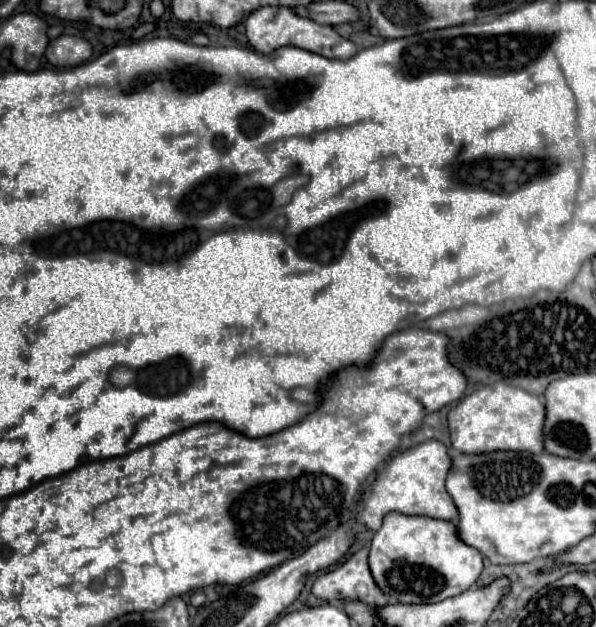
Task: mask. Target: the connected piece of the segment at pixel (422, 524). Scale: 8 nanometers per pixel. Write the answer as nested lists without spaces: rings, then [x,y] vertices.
[[[389,513],[383,519],[381,529],[375,533],[369,549],[369,569],[377,587],[387,595],[387,603],[439,603],[443,599],[461,595],[467,591],[483,571],[483,555],[465,545],[457,537],[457,527],[451,521],[433,517],[411,517],[403,513]]]

